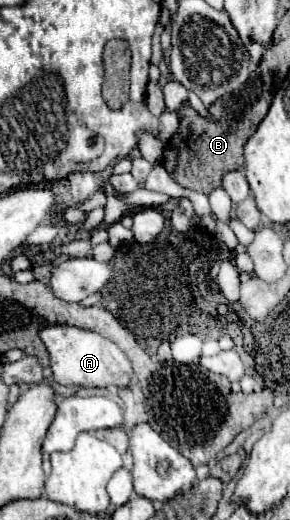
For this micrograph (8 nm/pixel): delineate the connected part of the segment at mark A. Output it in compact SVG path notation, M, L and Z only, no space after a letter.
M55 325L41 329L41 339L51 355L51 369L57 383L75 387L129 387L133 375L131 363L123 351L103 335L69 325Z

